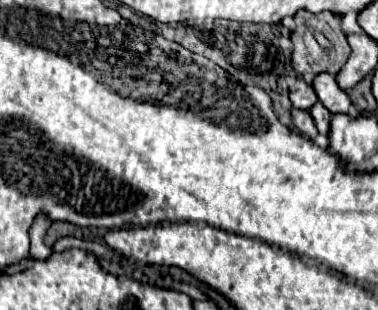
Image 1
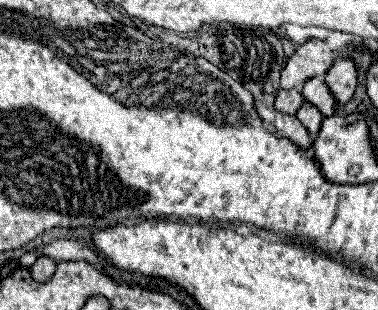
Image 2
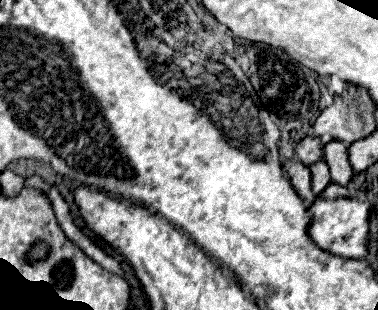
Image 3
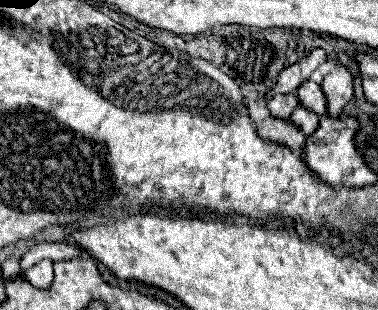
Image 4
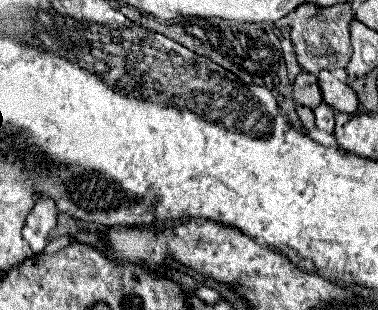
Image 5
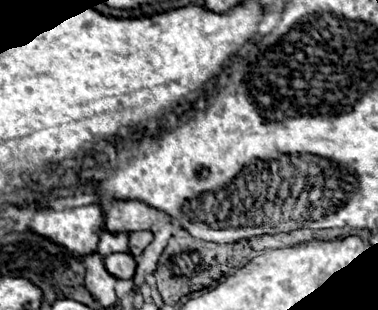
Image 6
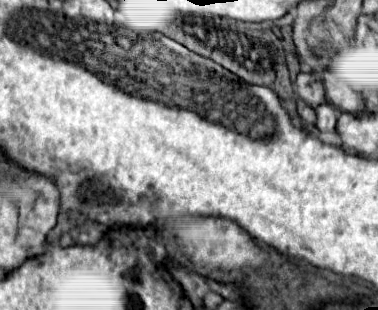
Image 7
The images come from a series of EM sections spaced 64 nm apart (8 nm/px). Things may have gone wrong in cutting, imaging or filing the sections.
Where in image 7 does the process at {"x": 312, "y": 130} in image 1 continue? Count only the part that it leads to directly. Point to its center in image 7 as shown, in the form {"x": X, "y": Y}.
{"x": 309, "y": 114}

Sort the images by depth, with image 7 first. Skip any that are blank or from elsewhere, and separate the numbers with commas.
7, 5, 1, 3, 2, 4, 6

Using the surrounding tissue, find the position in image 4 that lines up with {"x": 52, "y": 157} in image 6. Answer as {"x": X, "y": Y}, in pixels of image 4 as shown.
{"x": 306, "y": 226}

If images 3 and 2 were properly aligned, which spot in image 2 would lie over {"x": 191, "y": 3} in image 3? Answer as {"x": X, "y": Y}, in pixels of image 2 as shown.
{"x": 124, "y": 18}

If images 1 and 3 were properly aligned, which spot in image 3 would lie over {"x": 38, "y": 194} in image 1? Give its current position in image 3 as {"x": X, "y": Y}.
{"x": 36, "y": 124}

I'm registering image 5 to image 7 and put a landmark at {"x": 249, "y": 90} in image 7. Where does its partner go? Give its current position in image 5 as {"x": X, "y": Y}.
{"x": 249, "y": 90}

